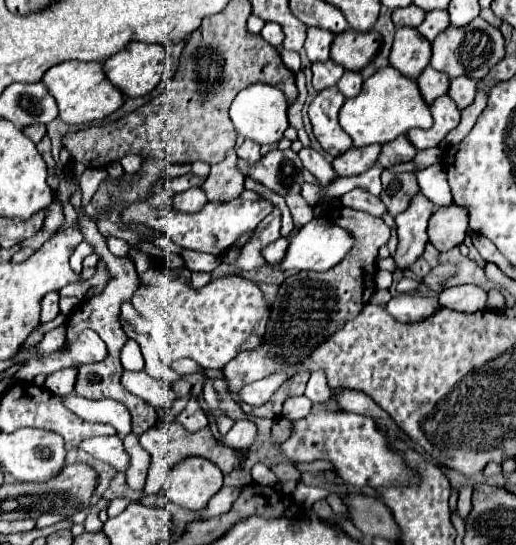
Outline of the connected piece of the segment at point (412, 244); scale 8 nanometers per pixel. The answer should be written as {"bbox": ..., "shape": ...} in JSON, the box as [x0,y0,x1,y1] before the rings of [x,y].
{"bbox":[393,193,433,269],"shape":[[[417,193],[411,199],[411,205],[395,217],[399,245],[393,259],[399,269],[409,267],[413,261],[417,261],[417,257],[421,257],[427,245],[427,221],[433,215],[433,209],[433,203]]]}

